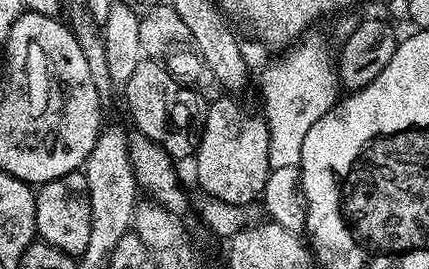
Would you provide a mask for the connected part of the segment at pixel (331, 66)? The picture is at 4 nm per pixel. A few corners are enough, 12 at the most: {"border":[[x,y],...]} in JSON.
{"border":[[304,35],[260,80],[272,170],[341,97],[325,38]]}

